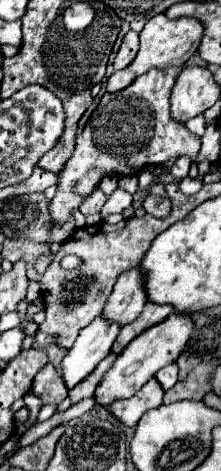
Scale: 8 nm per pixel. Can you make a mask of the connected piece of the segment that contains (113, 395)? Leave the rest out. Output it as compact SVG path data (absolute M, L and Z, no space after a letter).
M170 314L164 322L160 322L158 326L142 332L138 338L134 338L130 342L130 346L116 358L114 368L110 368L104 376L100 386L96 386L94 390L94 398L96 404L100 406L110 406L114 400L122 400L122 398L130 398L136 394L138 388L142 388L162 366L172 364L178 354L182 352L182 348L186 346L190 334L192 334L192 318L188 314Z

